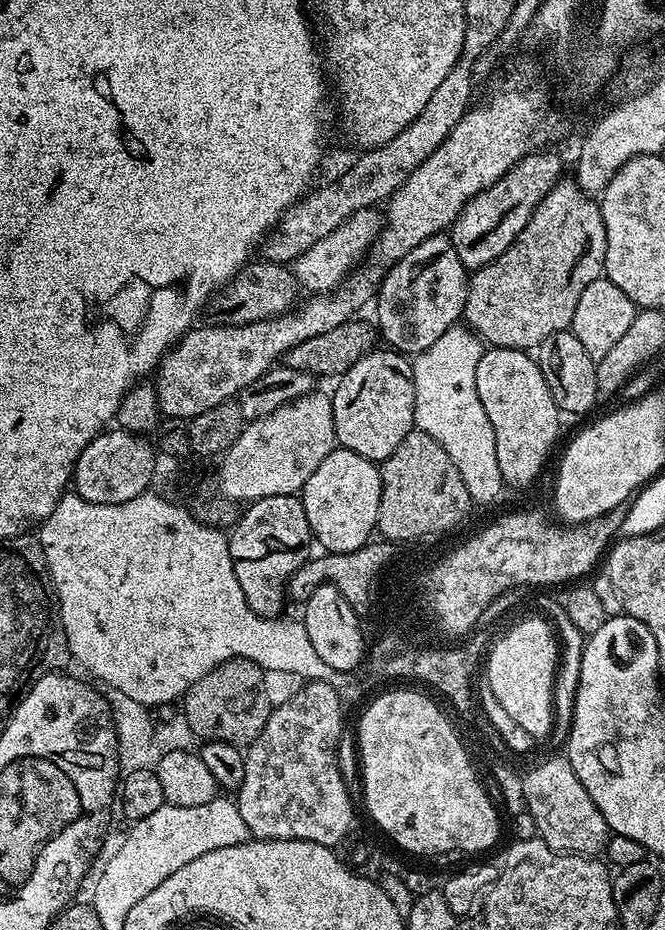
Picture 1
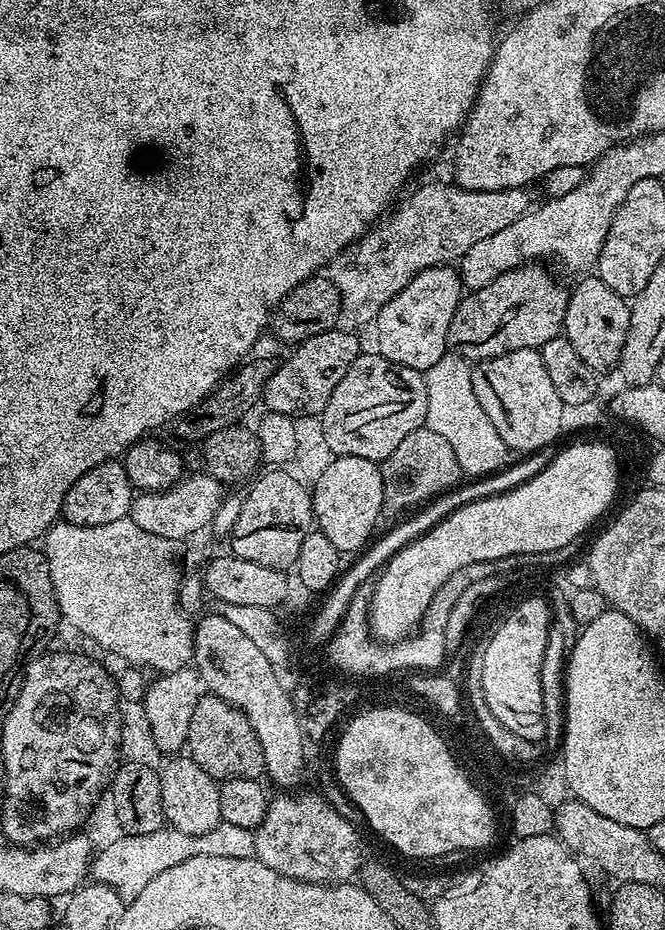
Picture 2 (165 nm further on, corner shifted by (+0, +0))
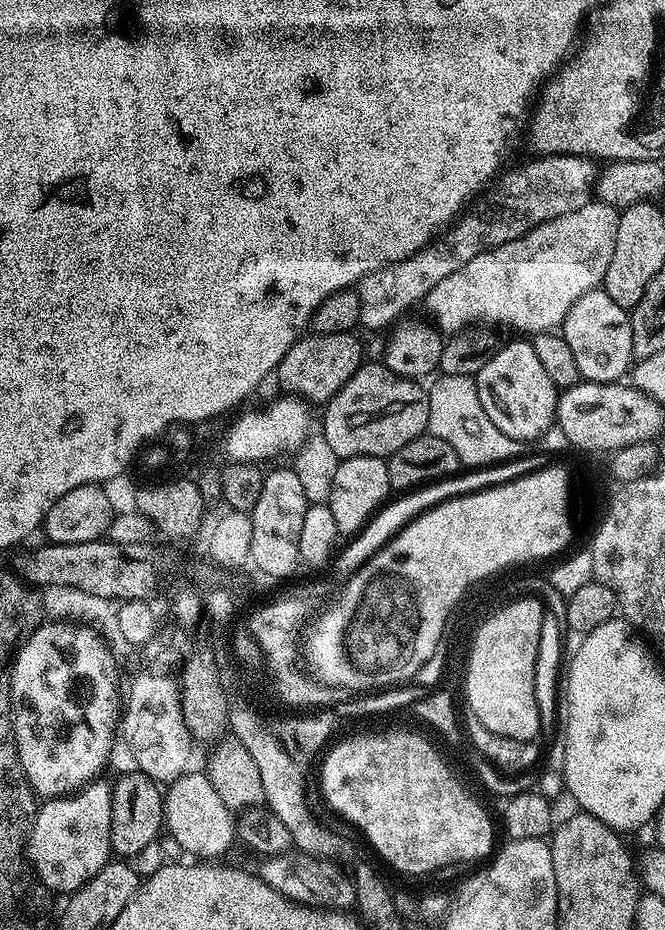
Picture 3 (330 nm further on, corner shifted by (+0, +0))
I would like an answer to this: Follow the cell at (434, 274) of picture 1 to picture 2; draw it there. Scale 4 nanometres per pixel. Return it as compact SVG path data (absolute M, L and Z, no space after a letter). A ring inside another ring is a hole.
M441 266L427 268L418 274L376 315L376 344L379 355L385 356L391 364L410 370L427 372L438 358L449 351L448 331L454 322L454 310L462 299L460 274L455 267Z

